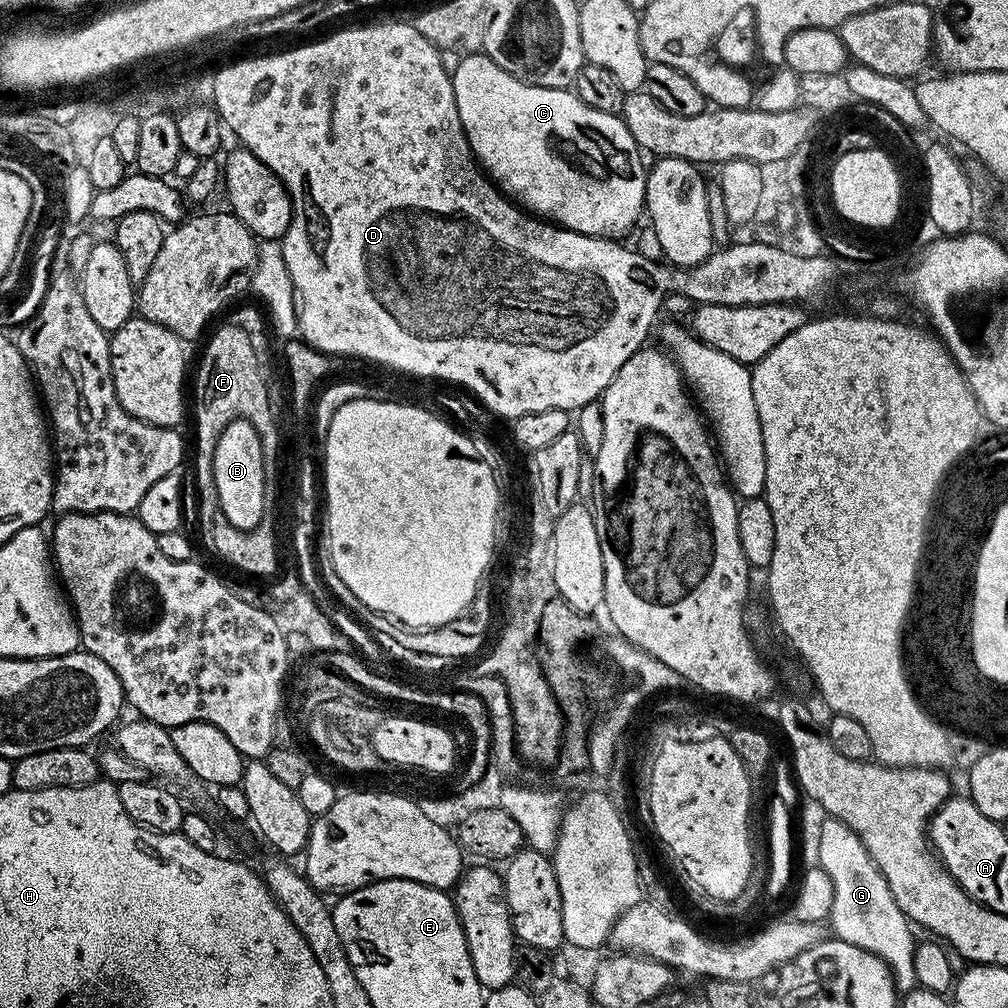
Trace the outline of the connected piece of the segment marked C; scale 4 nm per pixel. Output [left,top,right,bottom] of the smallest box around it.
[451,54,646,238]

